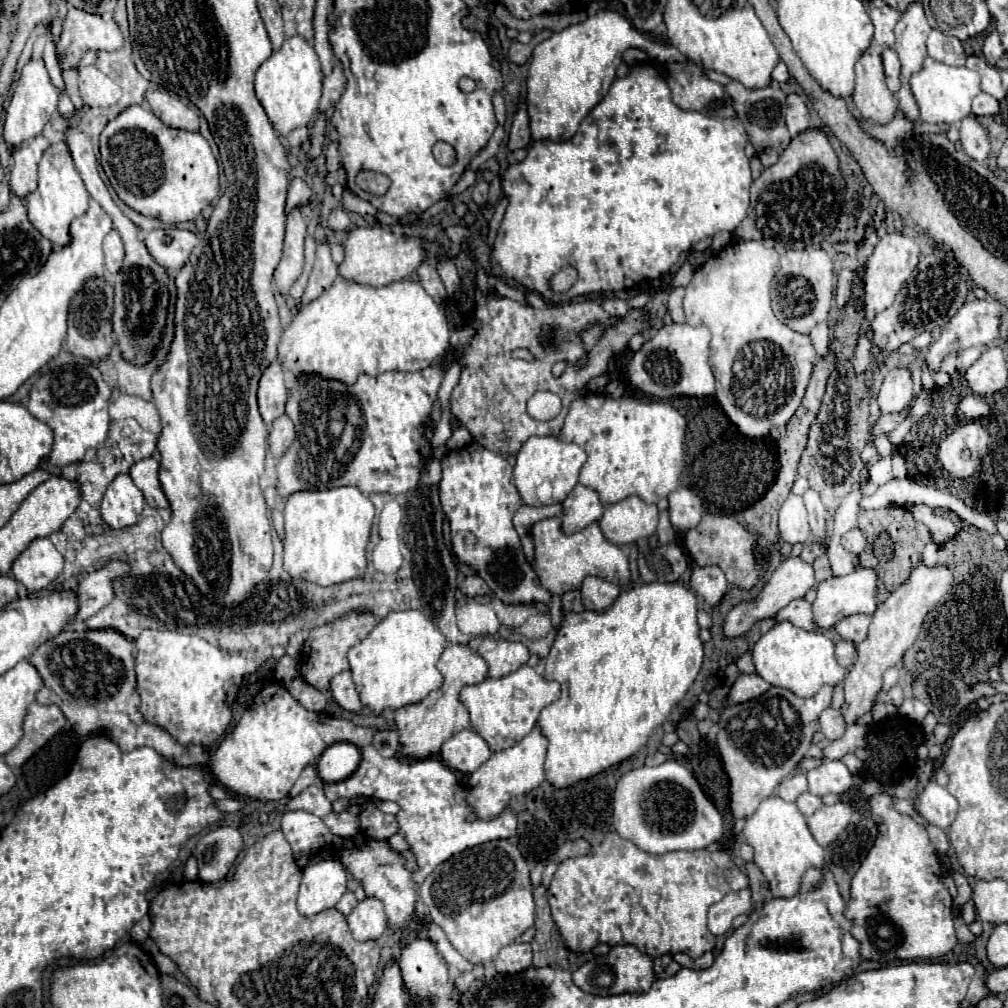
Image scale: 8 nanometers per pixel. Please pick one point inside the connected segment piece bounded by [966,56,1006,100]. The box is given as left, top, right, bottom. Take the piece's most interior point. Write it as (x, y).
(991, 83)

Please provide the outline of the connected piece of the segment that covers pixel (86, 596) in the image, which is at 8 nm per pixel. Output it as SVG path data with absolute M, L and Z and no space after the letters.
M114 560L114 562L108 562L104 568L88 574L78 584L78 588L74 590L80 608L78 608L78 612L76 612L72 622L88 620L88 616L94 616L100 608L110 604L112 598L114 598L112 580L118 578L118 576L126 576L128 568L130 568L128 564L124 564L120 560Z

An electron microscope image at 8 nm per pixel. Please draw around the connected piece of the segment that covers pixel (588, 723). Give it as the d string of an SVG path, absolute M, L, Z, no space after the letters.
M652 582L652 584L642 584L642 586L632 586L630 590L624 590L618 600L606 610L606 612L592 612L592 610L584 610L580 614L574 614L574 612L564 612L564 622L562 622L562 628L550 648L550 654L546 656L546 674L544 678L546 680L556 680L562 688L562 694L556 702L552 702L550 706L546 706L542 712L540 712L540 718L538 718L538 728L540 732L544 732L544 736L548 738L548 756L546 756L546 764L544 764L544 774L546 774L546 780L554 786L554 788L570 788L572 784L580 782L580 780L588 780L600 772L604 772L606 768L630 758L632 754L636 754L650 738L650 734L654 732L656 726L660 726L668 714L672 712L672 708L686 696L688 688L692 686L692 682L696 680L700 668L702 668L702 640L698 636L700 632L700 626L696 622L696 594L686 588L684 584L680 582L664 582L664 584L658 584L658 582Z

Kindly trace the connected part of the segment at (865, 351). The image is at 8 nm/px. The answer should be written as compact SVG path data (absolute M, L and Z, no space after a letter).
M862 330L860 332L860 340L856 344L856 352L854 352L854 368L856 368L858 374L862 374L862 372L868 370L868 364L870 364L870 348L872 348L872 344L868 340L868 334L866 334L866 330Z

